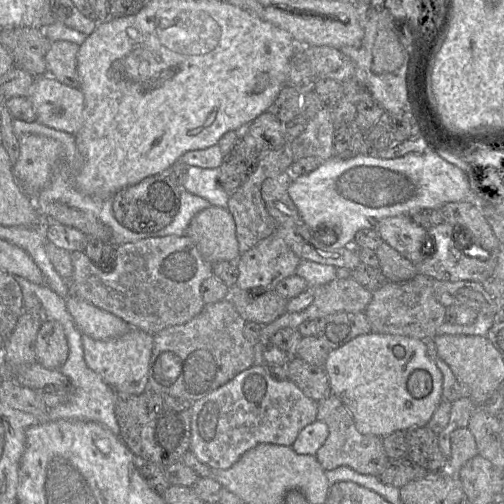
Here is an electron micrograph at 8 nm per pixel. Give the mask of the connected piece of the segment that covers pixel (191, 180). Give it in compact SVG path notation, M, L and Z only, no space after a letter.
M191 166L183 189L206 199L212 206L227 208L230 194L219 184L219 168L201 168Z

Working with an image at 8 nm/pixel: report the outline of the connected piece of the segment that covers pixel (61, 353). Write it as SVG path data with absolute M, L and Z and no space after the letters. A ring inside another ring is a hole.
M46 320L40 327L35 344L36 360L48 369L60 369L65 363L69 346L62 325Z

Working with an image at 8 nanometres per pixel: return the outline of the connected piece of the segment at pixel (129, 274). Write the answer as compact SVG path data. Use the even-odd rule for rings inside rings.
M169 235L122 244L116 248L114 264L108 269L94 263L84 251L70 254L73 274L70 280L65 280L69 286L69 296L76 296L121 318L132 328L155 335L164 328L189 322L205 306L201 296L201 284L213 274L212 264L202 257L188 236Z

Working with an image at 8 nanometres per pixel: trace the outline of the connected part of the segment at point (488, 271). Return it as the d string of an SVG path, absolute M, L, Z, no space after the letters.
M442 223L427 230L430 241L426 243L428 246L427 255L419 265L415 265L418 274L426 275L434 280L439 281L472 281L478 283L486 283L493 277L494 269L497 265L498 253L493 252L488 259L470 257L464 254L464 251L470 246L462 246L462 238L455 238L454 227L448 223Z

